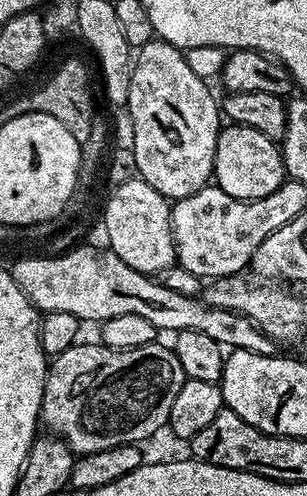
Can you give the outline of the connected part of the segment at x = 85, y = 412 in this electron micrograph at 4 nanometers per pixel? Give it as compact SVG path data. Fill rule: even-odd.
M99 341L82 342L68 347L51 360L48 380L44 382L44 400L40 406L41 416L64 415L63 434L71 440L73 452L89 455L102 449L114 449L114 445L140 445L143 439L150 438L155 431L163 432L168 425L174 397L178 397L178 389L182 389L186 378L175 350L171 346L163 347L160 341L126 349L106 347ZM84 419L92 423L92 431L88 431Z

